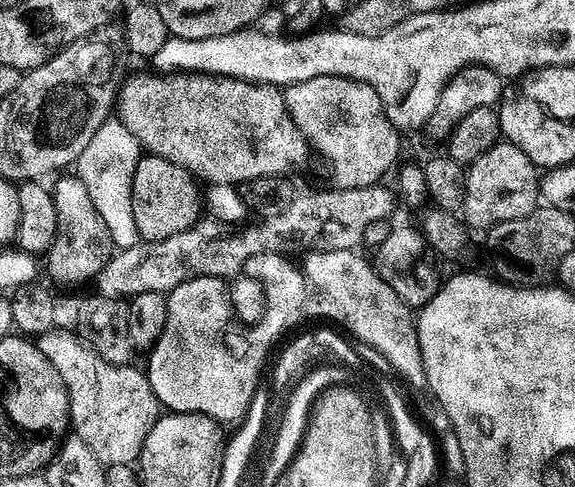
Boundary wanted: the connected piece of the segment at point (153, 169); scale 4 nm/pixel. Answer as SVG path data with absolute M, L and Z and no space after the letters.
M140 155L137 170L133 174L133 218L137 221L140 237L143 240L164 240L173 238L173 234L181 234L181 230L189 230L189 226L200 220L205 208L205 200L199 187L200 181L192 176L189 169L177 166L160 156Z

